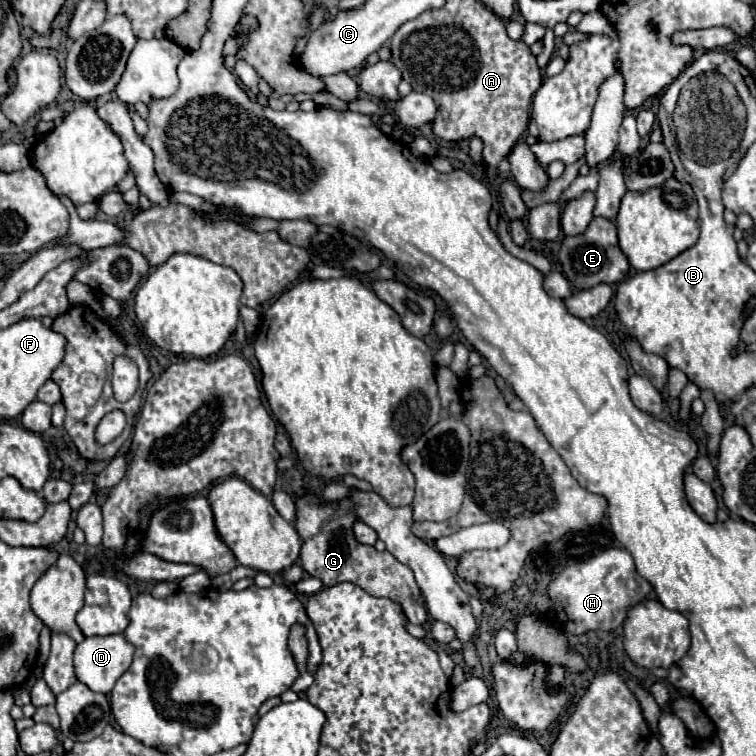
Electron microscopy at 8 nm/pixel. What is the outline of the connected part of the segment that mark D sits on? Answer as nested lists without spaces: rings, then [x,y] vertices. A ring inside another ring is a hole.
[[[121,634],[85,638],[81,644],[77,644],[75,656],[73,656],[77,680],[83,682],[89,690],[101,692],[101,694],[107,694],[113,690],[115,682],[127,672],[131,662],[133,662],[133,646],[127,644],[127,640]]]

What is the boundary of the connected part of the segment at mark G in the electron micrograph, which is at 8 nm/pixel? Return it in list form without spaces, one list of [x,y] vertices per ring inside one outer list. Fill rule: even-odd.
[[[301,498],[297,502],[297,518],[295,528],[303,540],[301,546],[301,566],[311,576],[319,578],[325,586],[335,586],[339,582],[351,582],[359,588],[363,588],[371,596],[389,598],[397,602],[409,622],[413,624],[425,624],[427,610],[417,606],[411,596],[419,594],[419,586],[413,578],[413,572],[409,566],[401,564],[391,552],[377,552],[373,546],[359,544],[351,532],[353,522],[357,520],[355,508],[351,508],[351,500],[343,498],[337,504],[321,506],[321,498]]]

